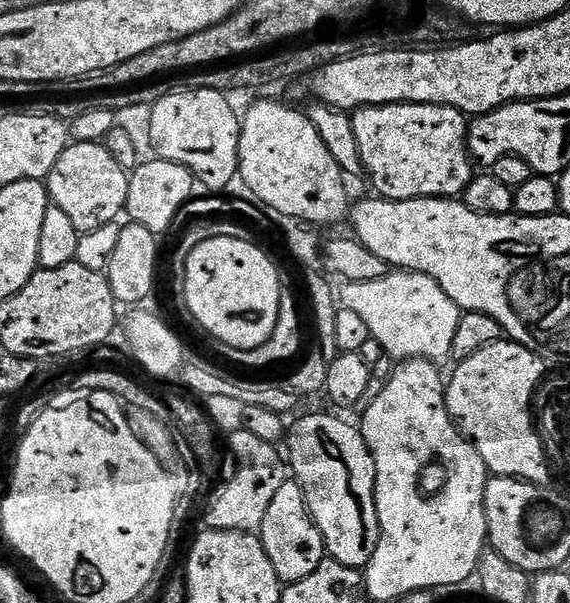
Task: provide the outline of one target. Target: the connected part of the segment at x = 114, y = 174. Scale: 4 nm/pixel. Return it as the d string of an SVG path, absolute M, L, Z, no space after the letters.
M71 141L60 160L52 164L52 172L44 181L52 205L72 219L79 234L87 234L123 217L130 174L112 158L112 152L103 143Z

